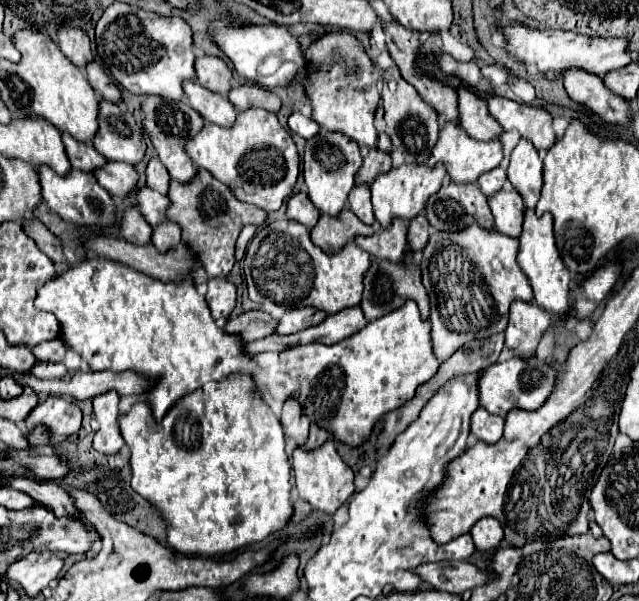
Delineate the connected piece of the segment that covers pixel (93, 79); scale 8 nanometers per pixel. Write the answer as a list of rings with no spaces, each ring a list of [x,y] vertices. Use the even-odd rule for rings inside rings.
[[[89,62],[85,66],[85,72],[87,72],[89,84],[95,88],[97,94],[101,94],[109,102],[121,102],[121,92],[117,88],[117,84],[113,84],[111,76],[97,62]]]

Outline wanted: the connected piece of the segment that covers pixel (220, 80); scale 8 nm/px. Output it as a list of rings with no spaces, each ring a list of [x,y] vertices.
[[[197,56],[195,58],[195,74],[197,82],[217,94],[227,96],[231,90],[231,70],[217,56]]]

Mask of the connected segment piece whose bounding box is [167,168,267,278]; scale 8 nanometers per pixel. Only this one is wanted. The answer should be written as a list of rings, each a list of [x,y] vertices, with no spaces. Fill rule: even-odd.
[[[199,168],[197,174],[185,184],[171,180],[167,196],[171,200],[171,206],[167,208],[167,218],[181,226],[183,242],[203,262],[209,278],[217,278],[217,276],[221,278],[231,272],[235,262],[233,250],[241,228],[245,224],[261,226],[267,220],[267,212],[263,212],[253,204],[237,202],[233,192],[203,168]]]

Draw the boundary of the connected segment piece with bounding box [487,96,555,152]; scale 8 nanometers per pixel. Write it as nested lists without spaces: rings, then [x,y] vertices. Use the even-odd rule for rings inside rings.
[[[489,96],[487,106],[493,118],[505,130],[517,128],[523,138],[529,138],[537,144],[537,150],[543,152],[553,146],[555,142],[553,118],[545,108],[519,104],[509,98],[501,98],[501,96]]]

